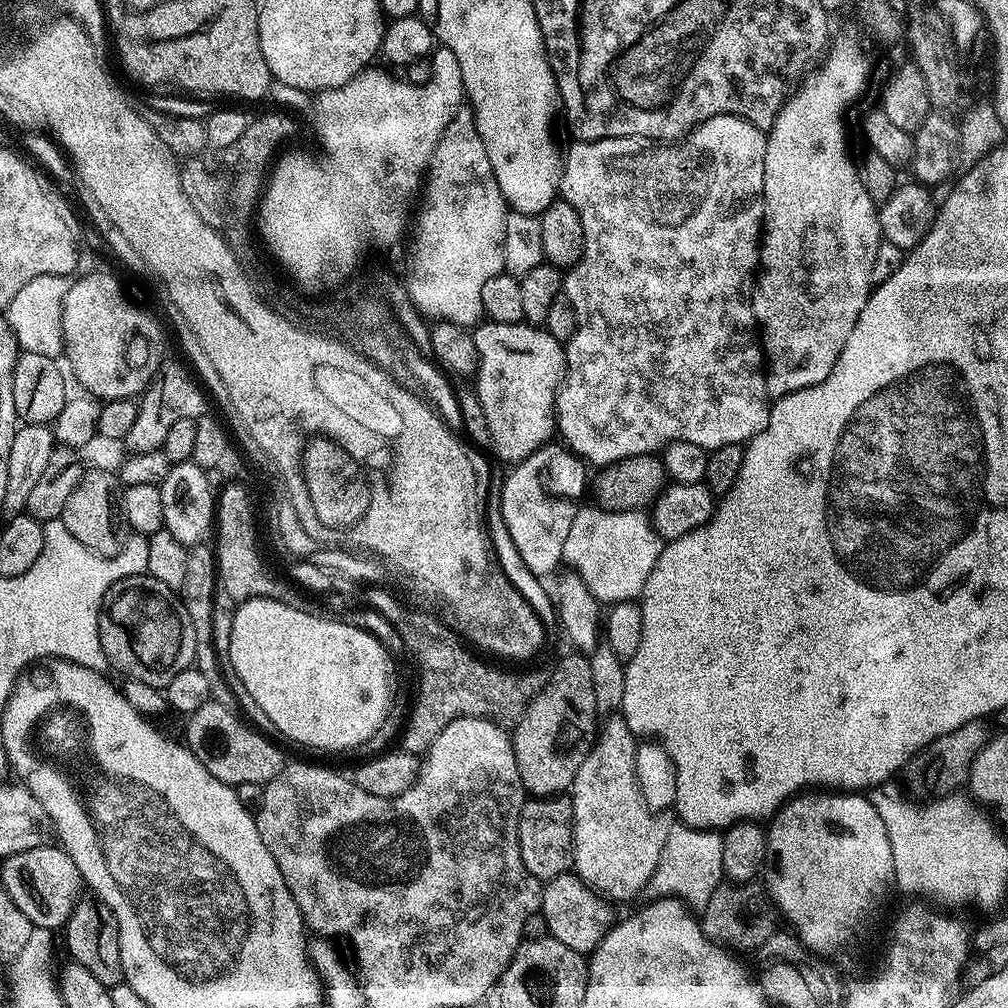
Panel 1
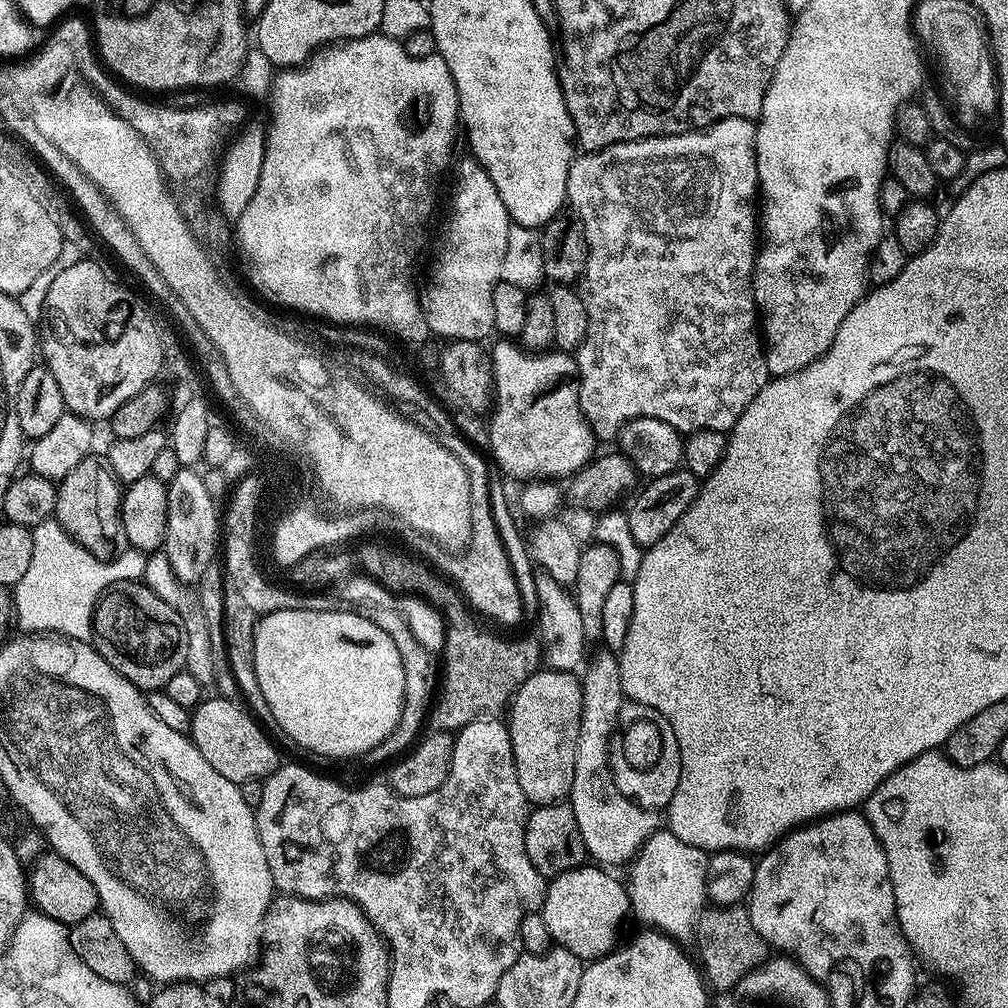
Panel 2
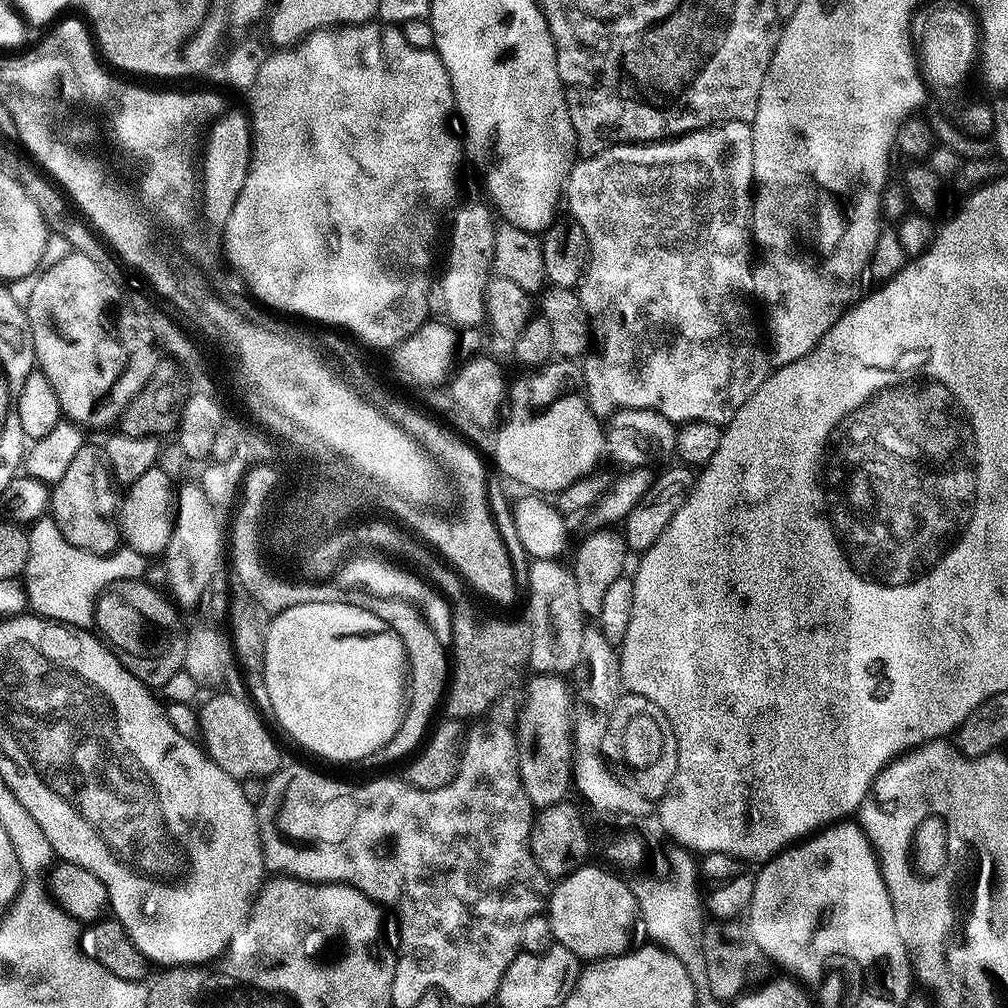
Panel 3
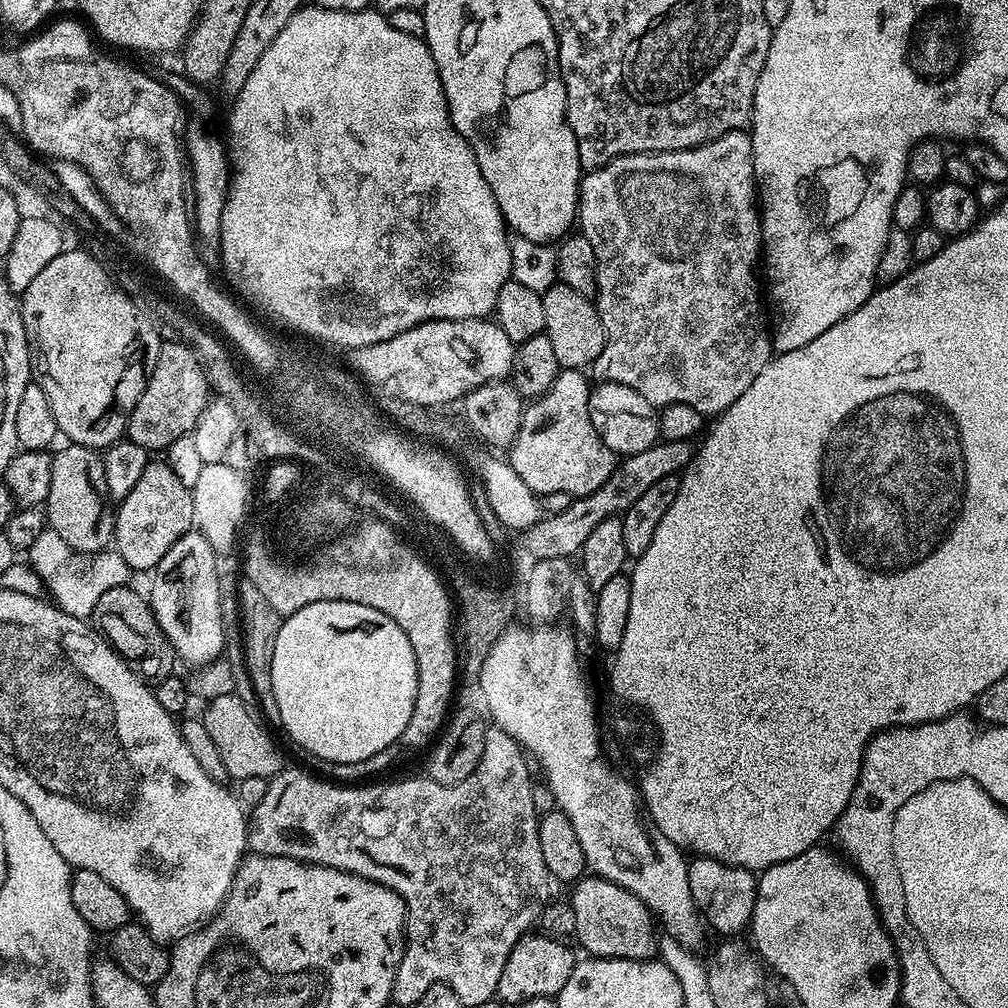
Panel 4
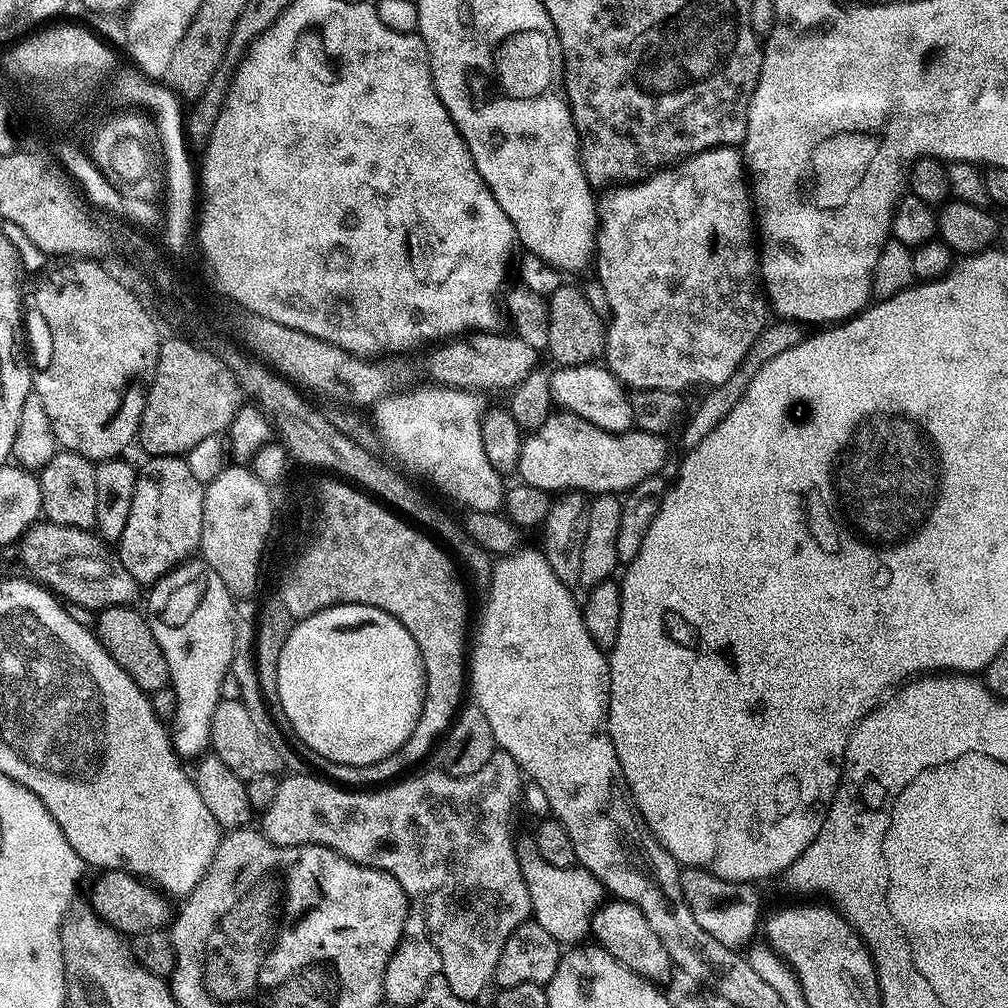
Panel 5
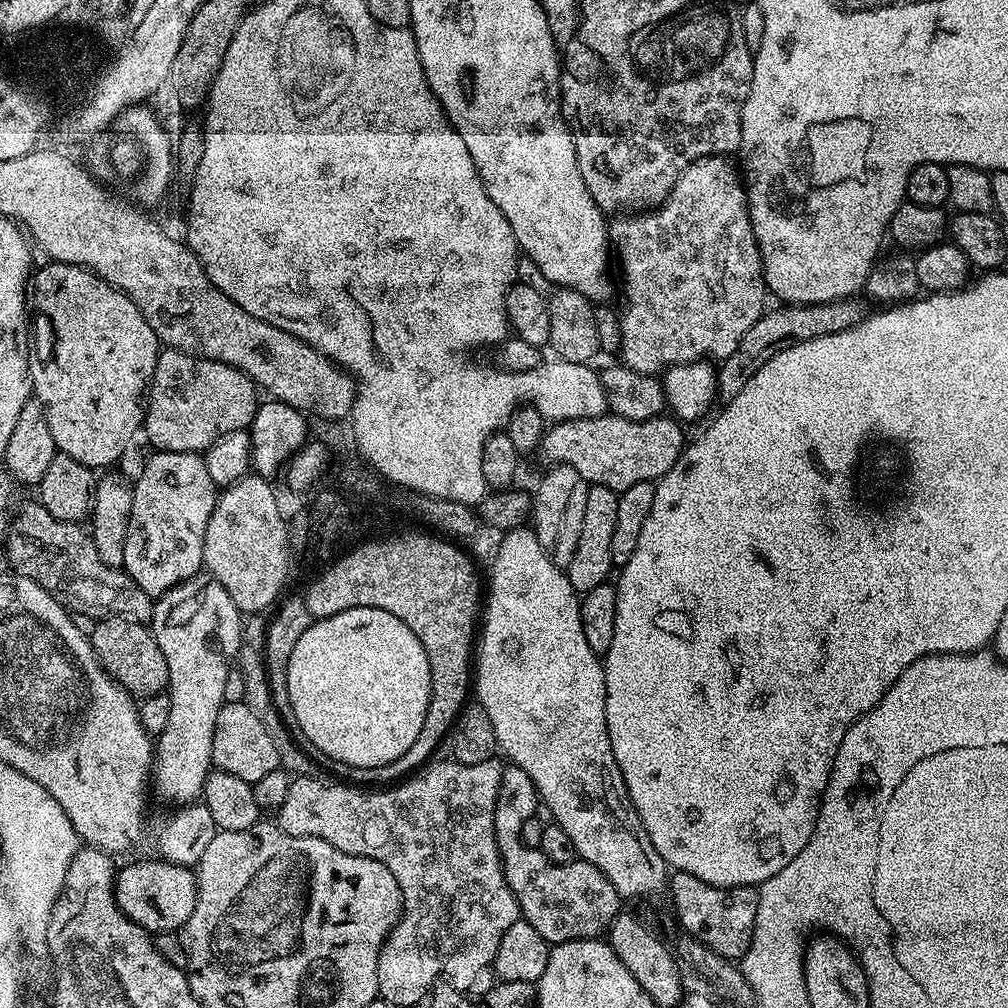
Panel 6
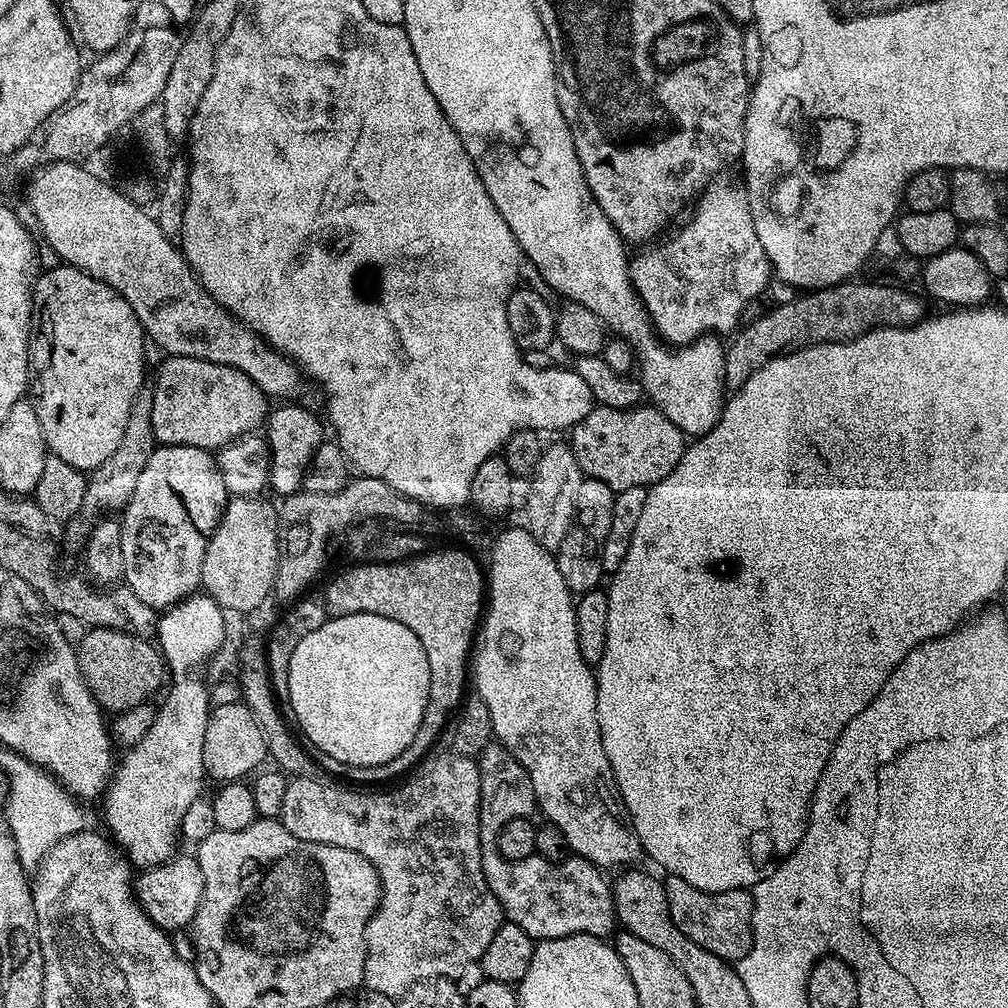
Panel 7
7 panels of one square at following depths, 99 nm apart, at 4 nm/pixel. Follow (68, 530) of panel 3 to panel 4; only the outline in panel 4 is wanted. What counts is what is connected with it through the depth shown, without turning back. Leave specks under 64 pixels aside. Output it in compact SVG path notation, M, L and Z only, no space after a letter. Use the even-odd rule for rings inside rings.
M69 443L60 453L52 456L50 470L50 494L47 527L66 542L66 546L77 554L103 552L113 543L116 530L116 514L110 507L106 490L104 457L97 449L81 444Z

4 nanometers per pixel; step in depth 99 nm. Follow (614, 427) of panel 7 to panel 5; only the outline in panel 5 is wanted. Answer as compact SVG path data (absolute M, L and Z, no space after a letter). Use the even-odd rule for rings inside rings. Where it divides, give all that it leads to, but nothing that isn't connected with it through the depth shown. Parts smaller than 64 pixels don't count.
M556 410L540 428L535 429L534 434L523 437L518 476L523 483L551 494L570 491L624 494L638 482L665 471L668 442L665 437L639 430L621 434L603 432L578 414Z

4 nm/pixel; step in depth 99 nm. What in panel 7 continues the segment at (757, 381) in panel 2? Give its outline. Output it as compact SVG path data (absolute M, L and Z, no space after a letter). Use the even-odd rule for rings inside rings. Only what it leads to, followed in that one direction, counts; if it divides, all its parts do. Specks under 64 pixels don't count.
M724 174L708 184L708 187L700 193L698 199L695 201L694 209L696 208L696 213L693 214L692 221L690 221L673 240L668 240L665 244L657 243L655 246L652 246L657 246L657 248L649 247L647 250L644 250L649 250L649 252L644 252L637 260L635 257L635 259L631 261L630 271L632 274L632 285L635 286L636 292L640 296L640 301L646 306L648 316L652 319L653 328L656 329L657 333L659 333L669 345L679 346L682 344L690 344L693 340L697 340L698 337L705 334L721 334L720 332L728 331L728 333L731 333L733 329L741 323L740 315L747 310L748 303L750 303L751 300L758 299L759 296L763 294L764 287L768 284L768 279L773 279L772 263L766 258L766 250L762 246L762 242L758 242L758 234L754 230L754 222L752 221L750 206L748 205L747 187L745 187L739 179L736 179L737 181L731 180L730 177L731 175Z

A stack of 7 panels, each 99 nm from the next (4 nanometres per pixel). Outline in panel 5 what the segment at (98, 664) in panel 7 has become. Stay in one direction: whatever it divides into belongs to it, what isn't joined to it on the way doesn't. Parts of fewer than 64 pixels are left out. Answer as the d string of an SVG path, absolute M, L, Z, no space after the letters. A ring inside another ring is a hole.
M127 604L99 609L94 631L96 639L112 655L114 662L118 662L118 666L122 666L122 670L126 670L126 674L134 678L144 692L153 693L169 687L166 654L162 654L162 646L158 646L148 625L148 617L141 609L139 612L136 606Z

